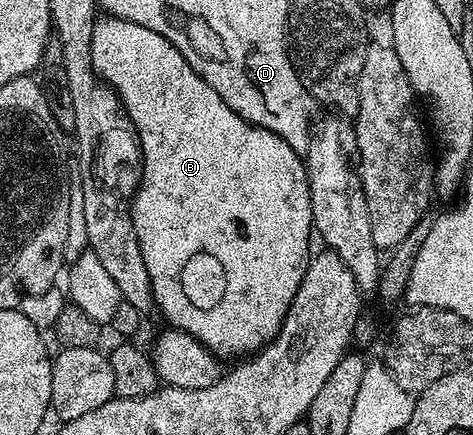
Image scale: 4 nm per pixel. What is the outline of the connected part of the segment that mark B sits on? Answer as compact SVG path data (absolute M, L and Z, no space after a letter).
M101 17L97 21L92 37L92 63L97 75L120 97L120 105L135 126L136 137L140 139L140 152L144 156L144 172L140 176L140 187L136 190L136 197L132 204L132 227L138 236L138 248L142 252L146 272L150 276L155 309L157 311L160 309L164 313L169 327L196 338L201 345L217 356L225 356L224 354L252 356L263 350L279 333L290 304L302 284L304 273L308 271L310 261L308 241L314 238L314 227L305 163L277 135L239 118L235 111L221 101L219 94L194 72L194 68L190 68L182 52L178 52L174 44L170 44L170 40L166 40L150 28L142 28L142 24L127 22L125 18Z

